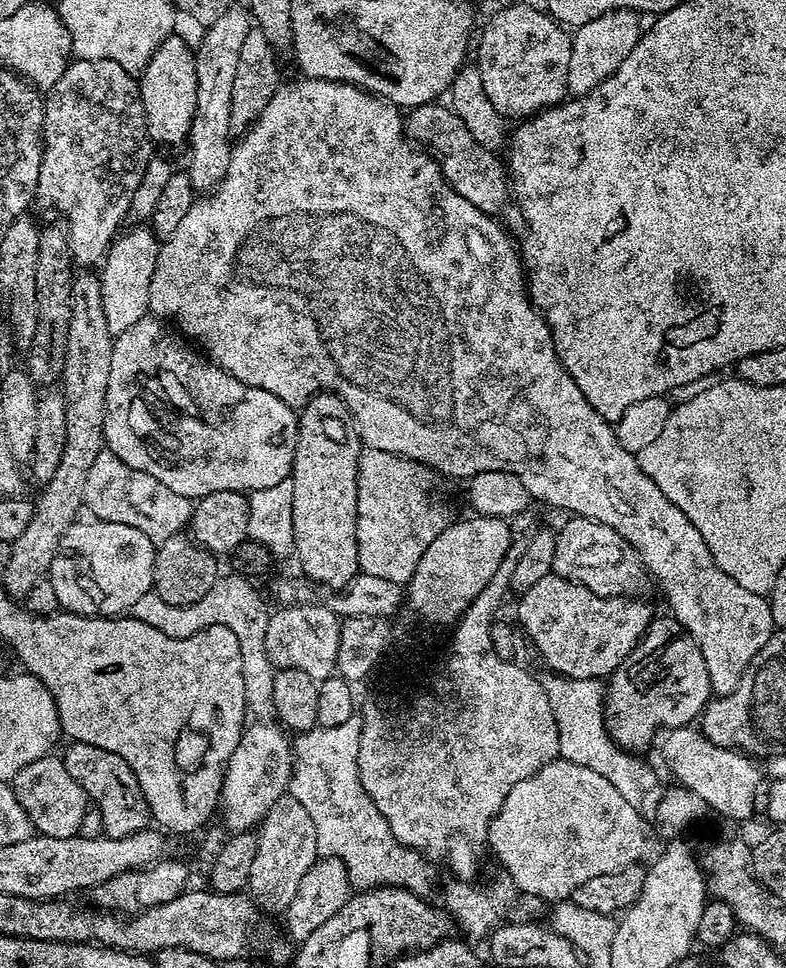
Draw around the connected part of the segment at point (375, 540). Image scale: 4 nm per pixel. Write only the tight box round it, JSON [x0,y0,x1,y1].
[357,448,454,585]

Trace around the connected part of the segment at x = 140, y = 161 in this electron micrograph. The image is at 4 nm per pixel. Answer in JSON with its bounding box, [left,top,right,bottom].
[33,59,154,231]

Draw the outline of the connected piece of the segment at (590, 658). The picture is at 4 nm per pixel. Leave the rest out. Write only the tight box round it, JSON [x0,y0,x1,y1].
[520,574,653,682]

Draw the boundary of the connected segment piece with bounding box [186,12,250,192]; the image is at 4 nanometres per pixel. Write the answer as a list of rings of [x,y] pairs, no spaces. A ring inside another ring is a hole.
[[[231,12],[218,18],[208,28],[199,47],[195,49],[195,66],[197,72],[197,104],[188,134],[188,165],[186,171],[195,191],[208,192],[215,189],[229,168],[231,154],[230,101],[240,49],[249,29],[245,18]]]

